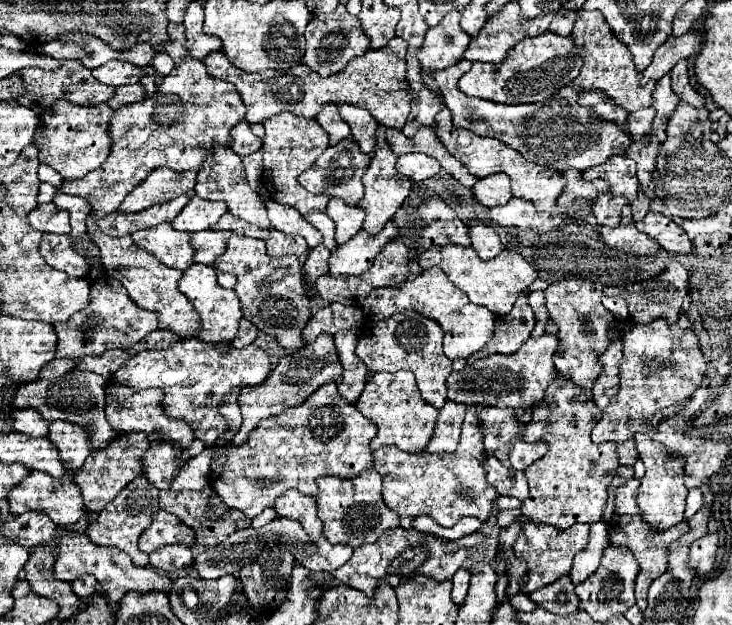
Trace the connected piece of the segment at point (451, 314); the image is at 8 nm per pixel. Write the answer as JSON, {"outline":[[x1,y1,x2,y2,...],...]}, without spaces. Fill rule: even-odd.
{"outline":[[439,267,423,271,419,277,405,281,401,287,373,289,363,301,361,309,369,321,381,321,401,311,419,311,421,315,435,319,445,333,443,351,449,359,467,359,469,355,481,351,495,331,495,315,487,307,471,303,467,295,457,289]]}

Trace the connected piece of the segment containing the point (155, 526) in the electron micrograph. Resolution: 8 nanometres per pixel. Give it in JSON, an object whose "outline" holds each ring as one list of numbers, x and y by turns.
{"outline":[[159,511,153,515,153,523,147,527,145,533,139,537,139,549,143,553,151,553,163,545,171,543,183,543,193,545,195,543,195,531,187,527,185,523,177,521,175,515]]}

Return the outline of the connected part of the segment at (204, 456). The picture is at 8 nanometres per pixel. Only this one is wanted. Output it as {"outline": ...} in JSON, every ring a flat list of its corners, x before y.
{"outline":[[205,447,197,457,189,459,187,465,183,467,181,473,173,479,171,489,181,491,181,489,203,489,209,483,209,467,211,467,211,455,217,447]]}

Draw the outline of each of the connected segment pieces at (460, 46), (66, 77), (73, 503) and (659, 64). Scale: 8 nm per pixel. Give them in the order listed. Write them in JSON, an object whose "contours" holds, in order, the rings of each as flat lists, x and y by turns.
{"contours":[[[457,11,447,13,441,19,441,23,437,23,427,31,423,47,417,53,423,65,421,79,435,95,441,95,441,93,437,91,437,83,431,73,459,63,471,41,471,37,461,29,459,19,461,19,461,13]],[[61,59,59,63,61,65,59,65,57,71,43,71,43,69,37,69,37,67,29,67,29,69,21,71,21,79,25,83,25,91,19,97,21,105,41,113,41,111,45,111,45,107,51,107,57,99,69,99,69,101,73,101,77,105,99,105,99,103,109,101,109,97,113,97,115,87,99,83,93,77,91,69,87,69,83,65,83,61]],[[33,470,9,495,9,505,11,505,11,513,21,515,25,511,33,511,33,509,41,509,45,511,59,527,69,525,69,523,77,523,79,517,83,515,83,499,79,489,75,487,71,475,62,478,54,478,51,475]],[[689,31,681,37,669,37,653,55,653,61,651,65,643,71,643,77,641,77,641,83,645,83,645,77,647,79,661,79,665,73,669,73,673,69,673,65,679,61,679,59,687,59,695,53,699,53,701,49,701,33,697,31]]]}

